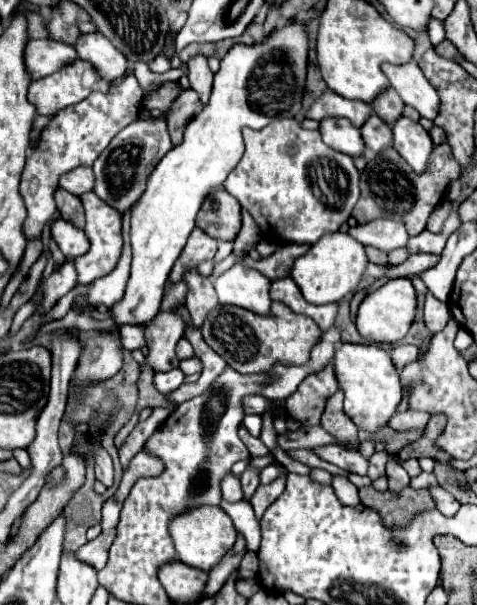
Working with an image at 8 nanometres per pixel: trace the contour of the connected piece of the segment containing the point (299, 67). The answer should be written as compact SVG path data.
M292 17L280 29L274 29L260 43L252 43L252 45L236 43L228 49L228 53L220 61L218 73L214 75L214 87L212 87L210 101L188 123L188 127L184 131L184 141L180 145L172 147L162 157L162 161L156 165L156 169L148 177L146 191L142 193L138 205L132 209L130 243L132 243L134 257L132 257L132 271L130 271L126 295L120 303L116 303L112 307L116 325L124 325L124 323L140 325L140 323L154 319L154 315L160 309L164 283L168 281L172 265L180 257L180 253L188 241L188 235L196 227L196 215L198 215L204 199L210 195L210 191L224 185L228 173L236 167L236 163L240 161L240 157L244 153L242 127L262 129L278 117L296 117L302 109L306 73L308 73L308 25L296 17Z

